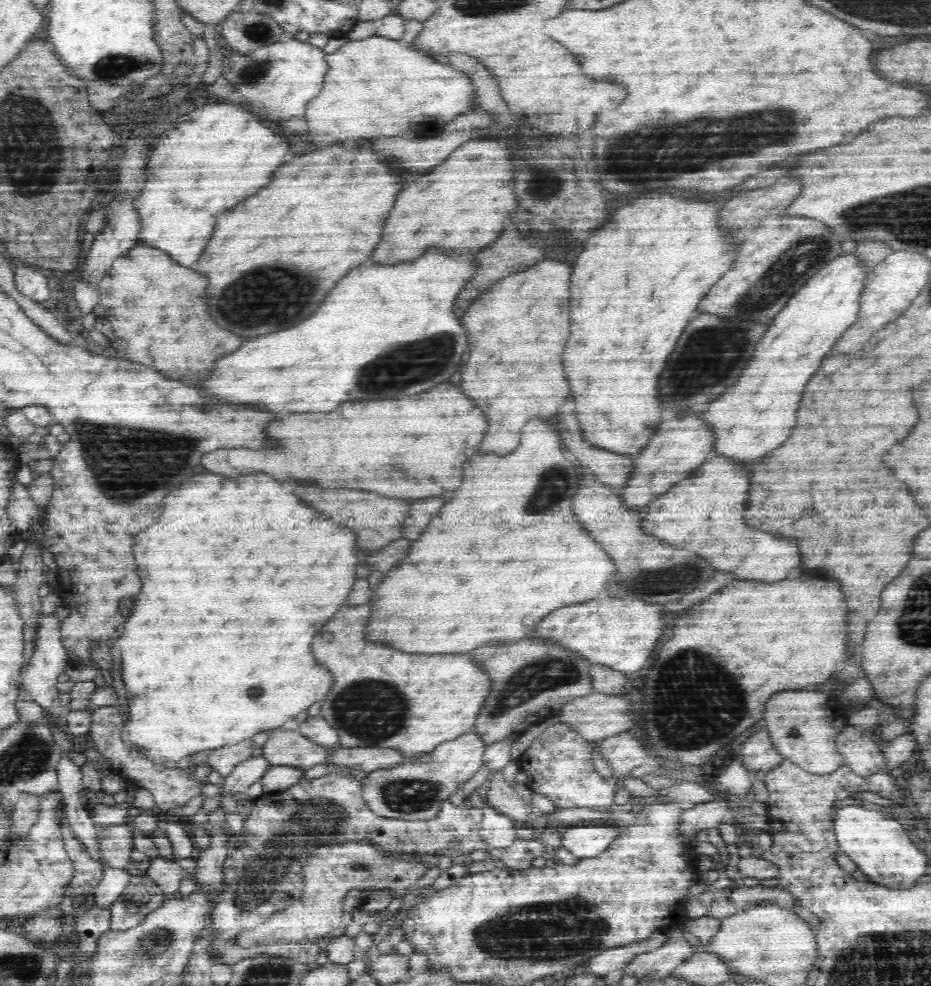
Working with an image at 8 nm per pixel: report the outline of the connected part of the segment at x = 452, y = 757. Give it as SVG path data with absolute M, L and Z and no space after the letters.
M465 733L461 737L439 744L437 748L426 755L413 759L403 760L394 767L380 768L367 773L366 778L360 781L360 797L366 806L377 817L394 818L400 820L429 820L439 816L442 805L449 800L449 796L459 791L478 772L483 765L481 760L483 750L486 748L482 741L472 735Z

